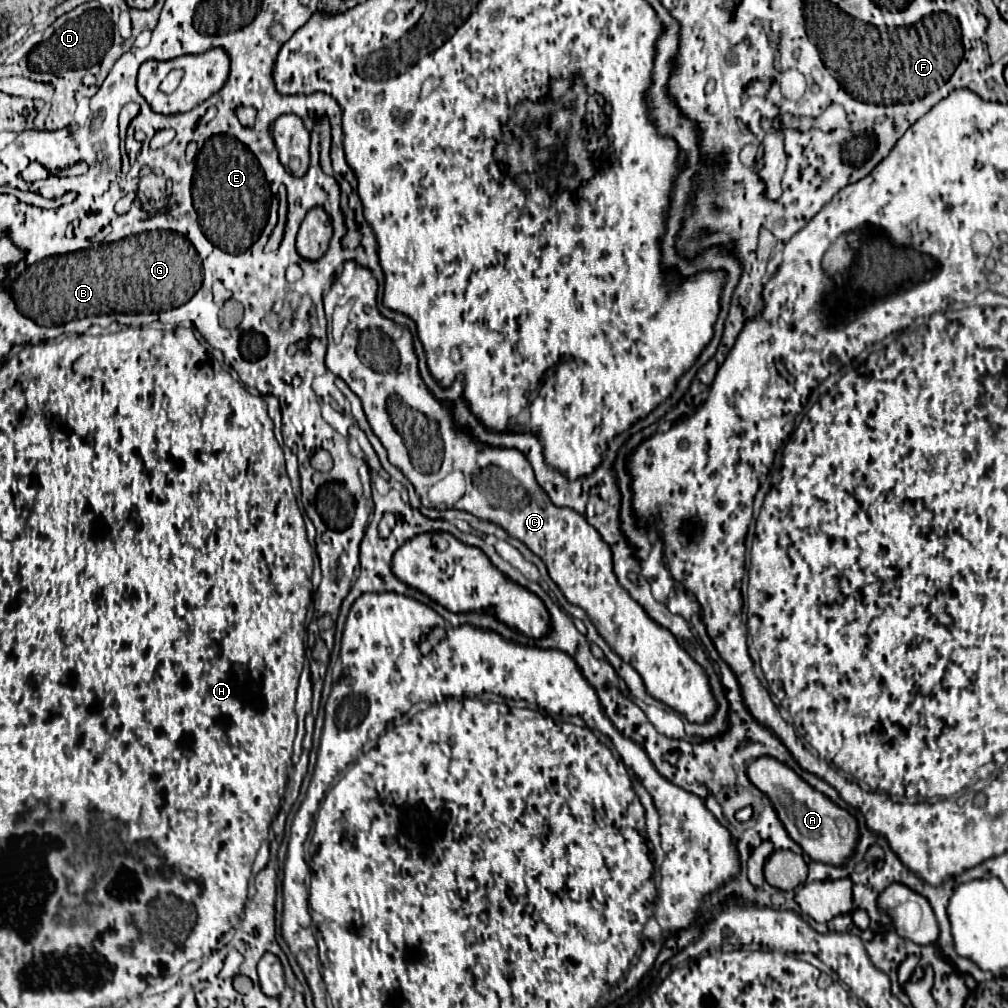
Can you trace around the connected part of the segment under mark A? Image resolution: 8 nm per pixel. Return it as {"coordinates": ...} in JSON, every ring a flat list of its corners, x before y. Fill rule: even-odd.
{"coordinates":[[773,757,757,759,757,761,749,763,747,775,753,781,753,785,769,797,769,801,771,801,773,809,777,811,777,817,783,823,783,827,787,829,789,837,797,845,801,845,801,849,811,859,815,859,819,863,831,863,831,865,839,865,839,863,847,861,847,855,851,855,851,851,855,849,857,821,845,809,837,807,829,797,825,797,823,793,819,793,811,785,807,785,791,767,783,765,781,761,773,759],[837,819,845,819,849,823,847,837,839,835]]}

